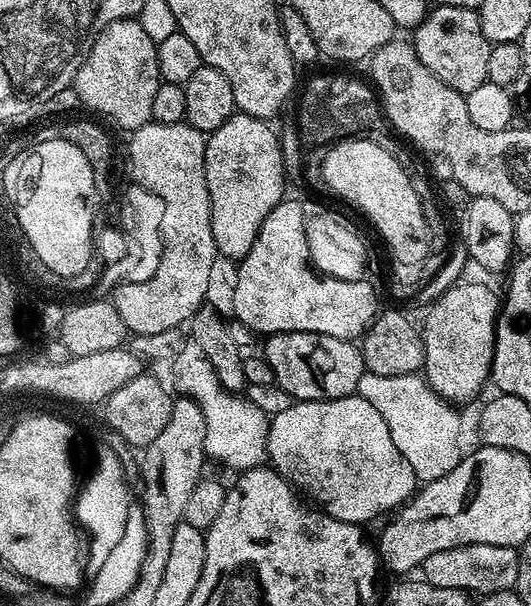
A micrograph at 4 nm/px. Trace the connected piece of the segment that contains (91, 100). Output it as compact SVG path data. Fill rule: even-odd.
M128 19L109 23L95 38L93 47L81 63L75 76L74 88L79 104L85 110L92 109L100 118L108 117L126 131L134 131L151 121L153 99L161 84L157 67L156 42L145 35L138 20Z

